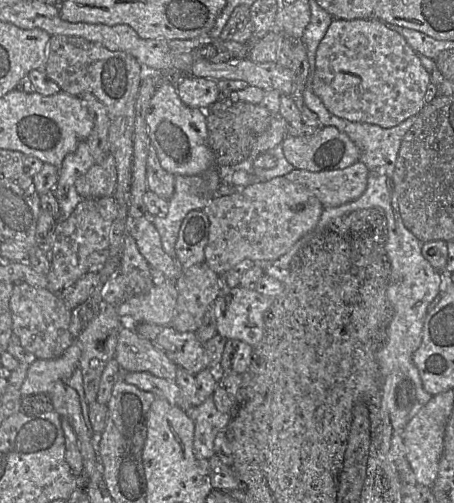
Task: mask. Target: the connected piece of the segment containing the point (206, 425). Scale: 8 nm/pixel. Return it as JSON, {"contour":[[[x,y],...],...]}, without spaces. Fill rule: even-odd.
{"contour":[[[209,396],[202,404],[187,411],[190,418],[195,424],[193,451],[197,460],[209,460],[215,455],[214,440],[219,432],[225,431],[231,416],[230,414],[221,413],[217,410],[214,399]]]}

